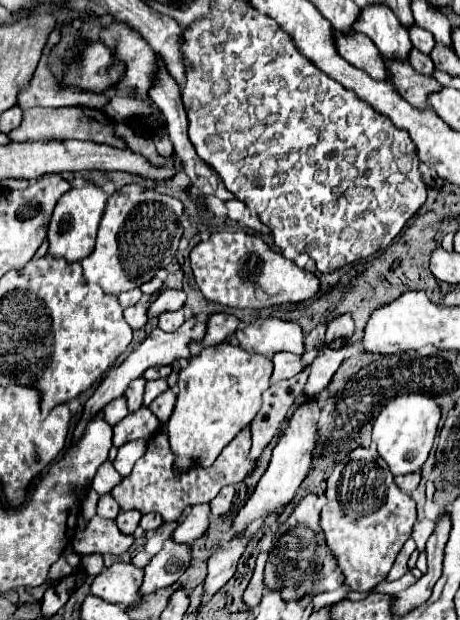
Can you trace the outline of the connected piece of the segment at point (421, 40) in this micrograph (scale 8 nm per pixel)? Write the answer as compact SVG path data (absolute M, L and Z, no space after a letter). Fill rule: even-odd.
M413 25L409 29L409 35L411 35L411 43L413 43L415 49L419 49L425 55L431 55L431 51L435 47L435 41L433 41L433 35L431 33L425 33L425 29Z

